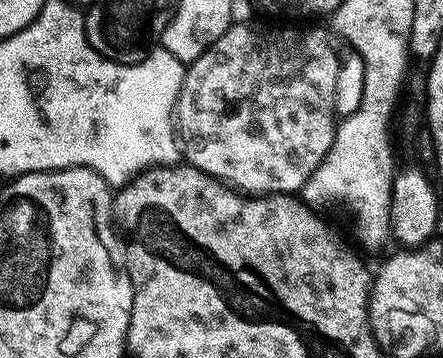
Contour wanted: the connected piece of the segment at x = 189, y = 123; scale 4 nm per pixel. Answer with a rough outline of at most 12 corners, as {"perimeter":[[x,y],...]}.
{"perimeter":[[241,20],[184,67],[184,161],[296,195],[337,135],[317,24]]}

